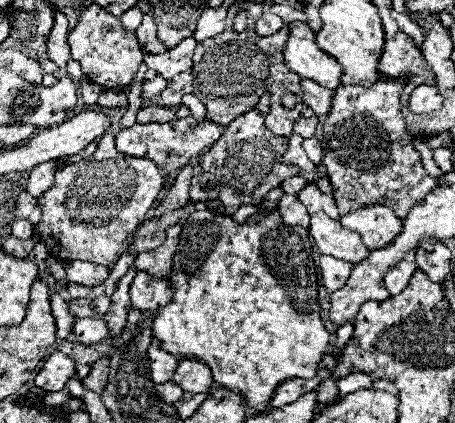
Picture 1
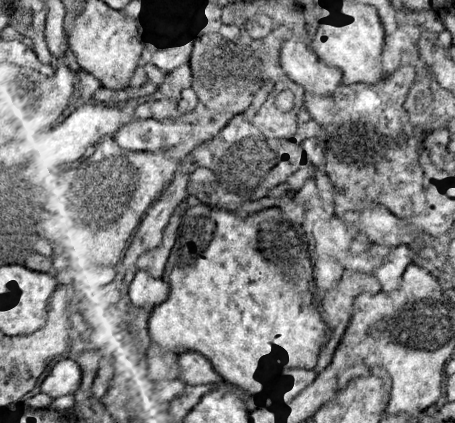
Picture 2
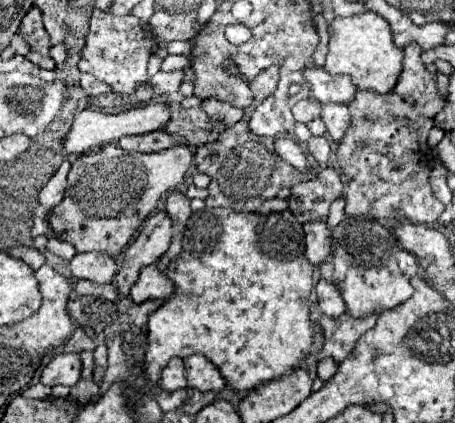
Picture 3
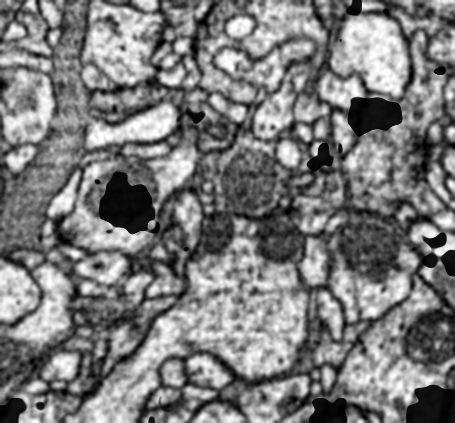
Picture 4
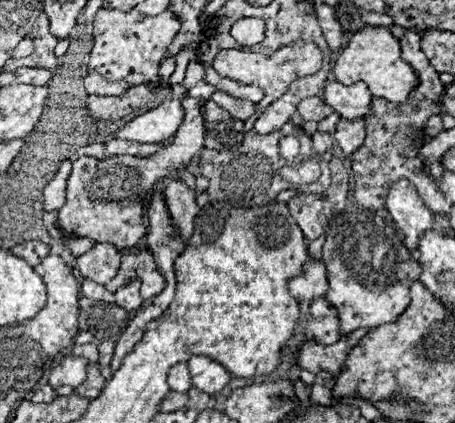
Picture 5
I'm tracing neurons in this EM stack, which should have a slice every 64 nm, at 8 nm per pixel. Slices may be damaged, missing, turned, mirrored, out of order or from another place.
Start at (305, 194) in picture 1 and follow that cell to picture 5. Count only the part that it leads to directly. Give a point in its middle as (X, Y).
(312, 285)

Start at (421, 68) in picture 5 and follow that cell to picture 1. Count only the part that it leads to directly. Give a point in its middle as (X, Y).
(370, 158)

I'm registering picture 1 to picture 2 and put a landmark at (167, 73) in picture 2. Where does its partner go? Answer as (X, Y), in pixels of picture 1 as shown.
(169, 78)

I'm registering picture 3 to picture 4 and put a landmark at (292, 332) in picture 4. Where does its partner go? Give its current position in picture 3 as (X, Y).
(288, 331)

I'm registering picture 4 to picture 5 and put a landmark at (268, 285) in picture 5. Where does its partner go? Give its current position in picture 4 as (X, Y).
(276, 288)

